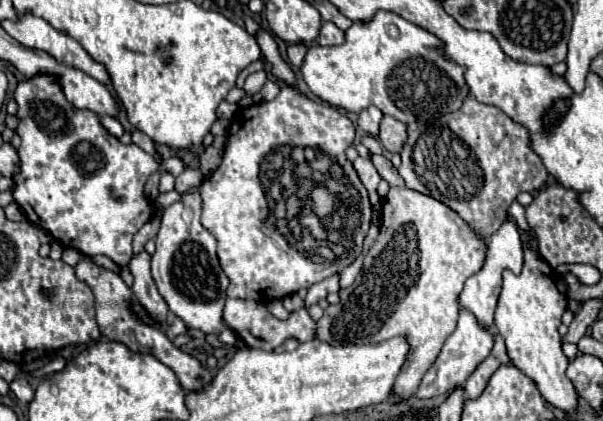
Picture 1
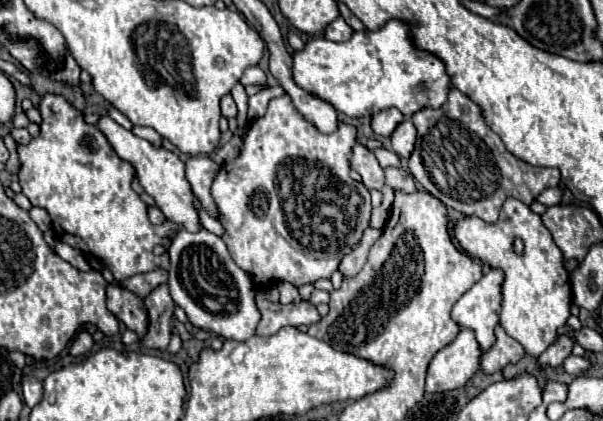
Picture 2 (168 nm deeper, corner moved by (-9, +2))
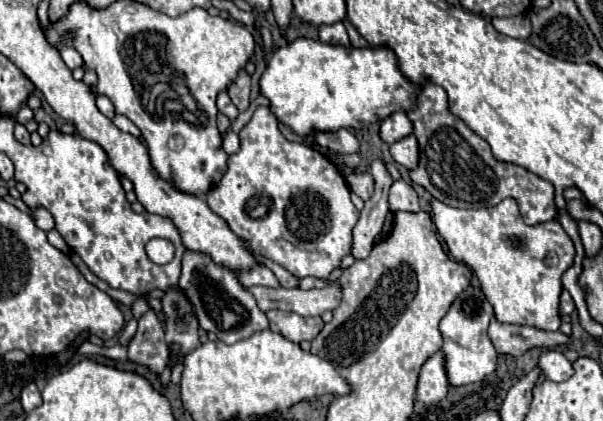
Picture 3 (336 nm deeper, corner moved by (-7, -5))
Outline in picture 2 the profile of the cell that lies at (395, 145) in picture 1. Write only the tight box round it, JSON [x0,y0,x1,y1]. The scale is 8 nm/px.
[390,119,416,159]

